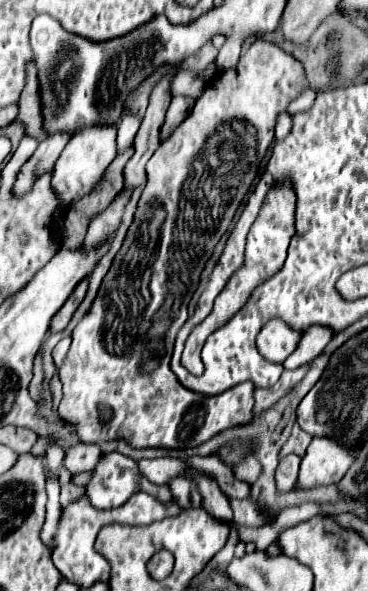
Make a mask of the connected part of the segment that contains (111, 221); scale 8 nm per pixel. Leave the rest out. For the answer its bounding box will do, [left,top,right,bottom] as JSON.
[84,189,134,247]

